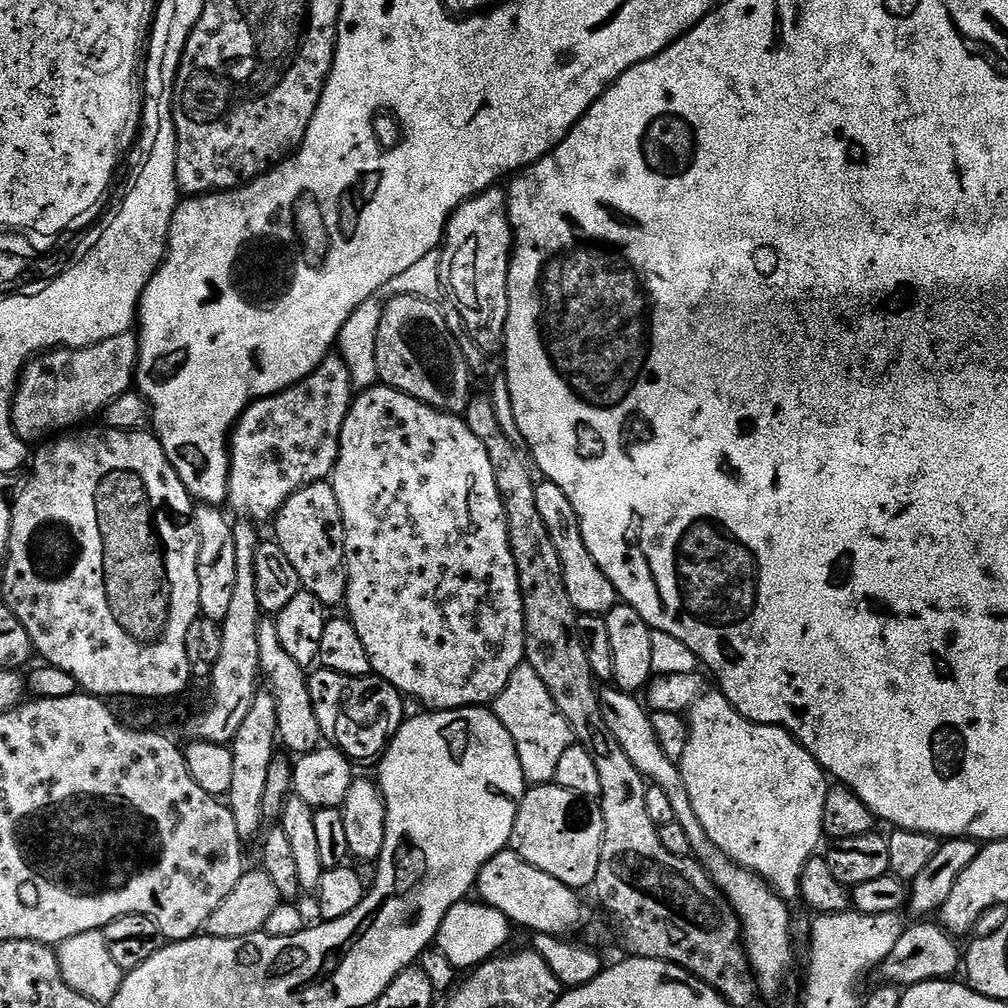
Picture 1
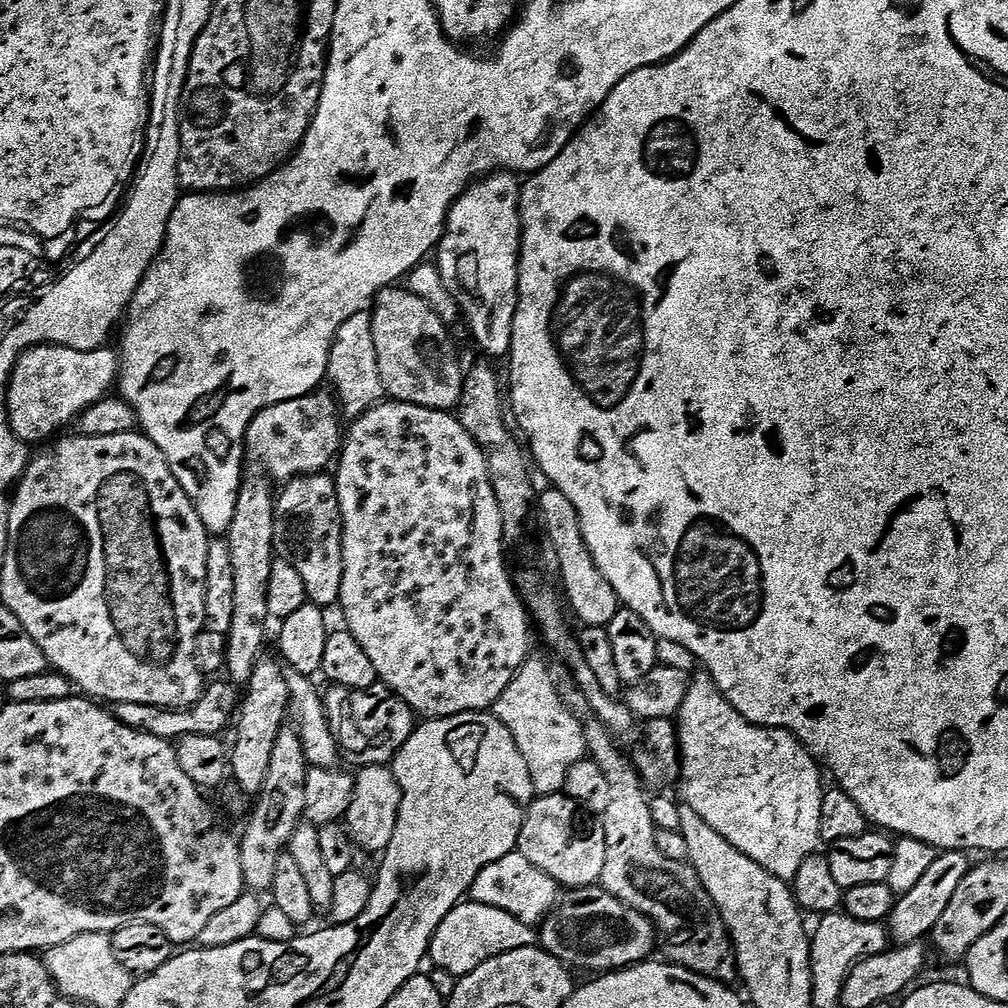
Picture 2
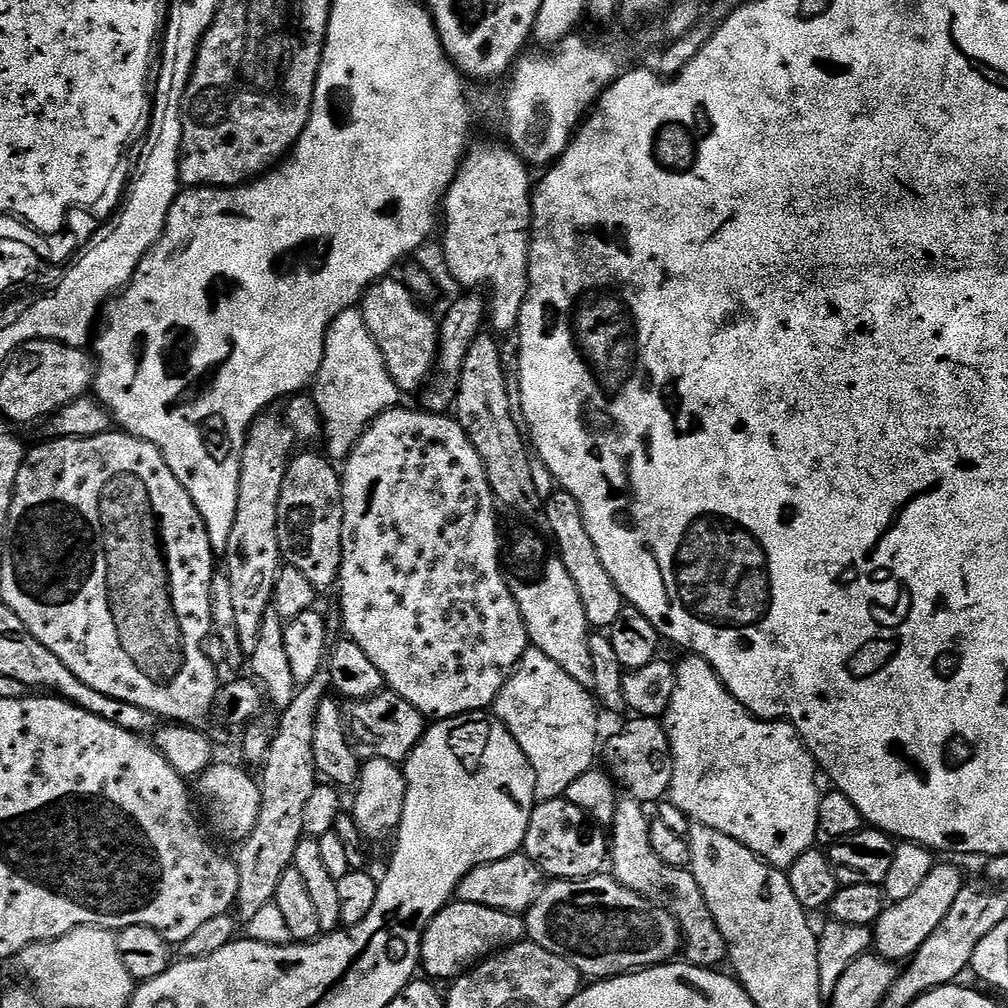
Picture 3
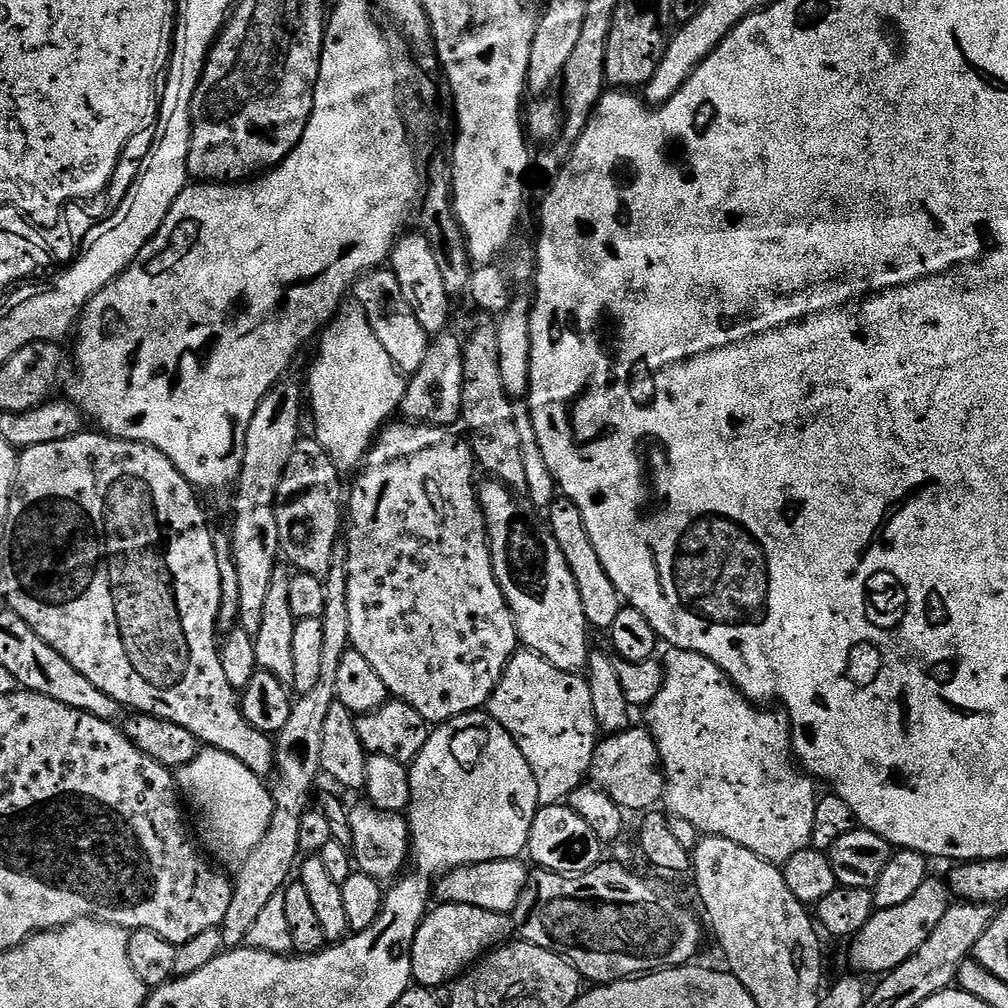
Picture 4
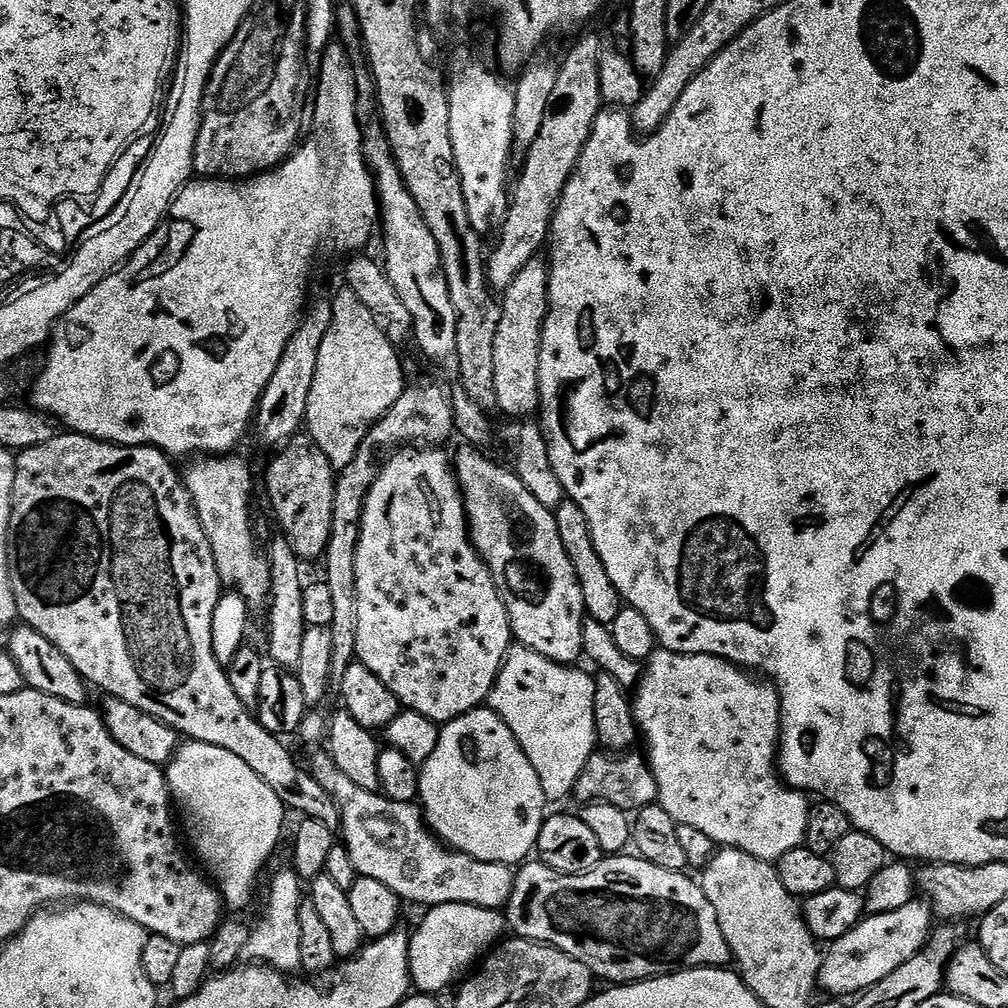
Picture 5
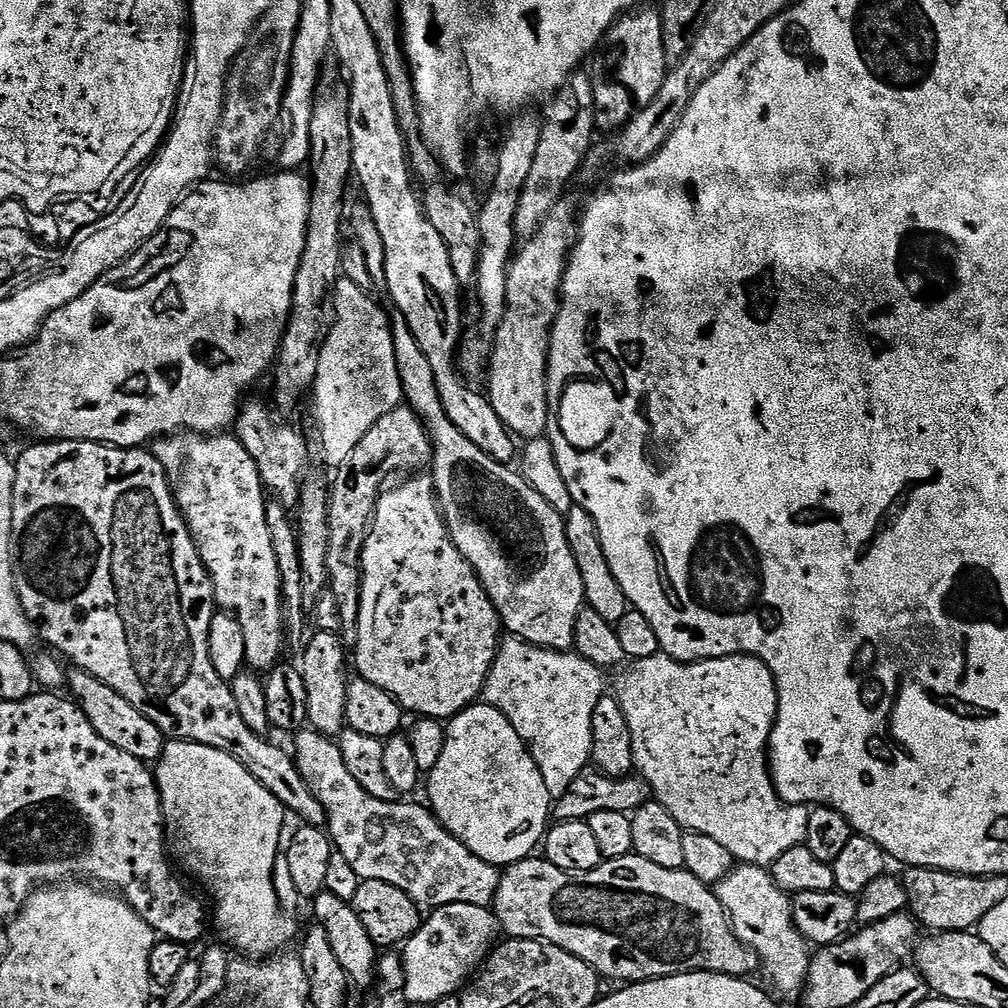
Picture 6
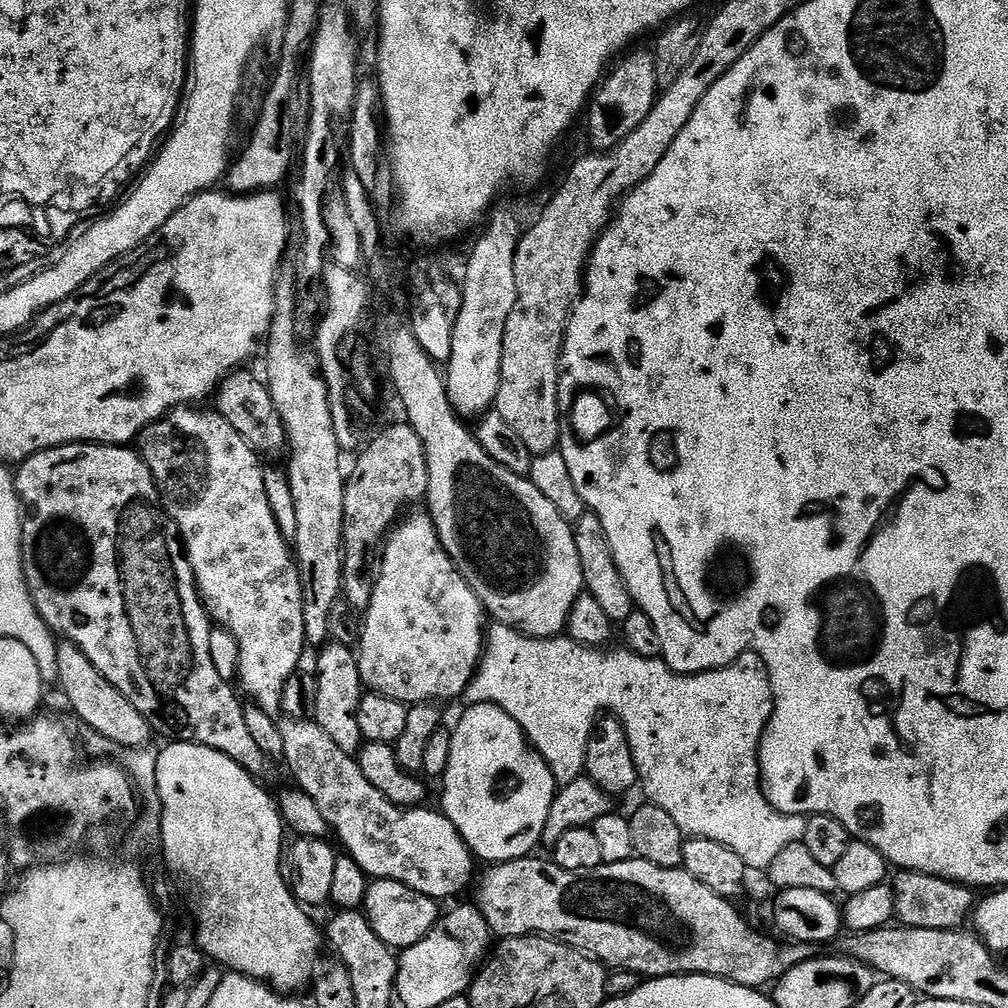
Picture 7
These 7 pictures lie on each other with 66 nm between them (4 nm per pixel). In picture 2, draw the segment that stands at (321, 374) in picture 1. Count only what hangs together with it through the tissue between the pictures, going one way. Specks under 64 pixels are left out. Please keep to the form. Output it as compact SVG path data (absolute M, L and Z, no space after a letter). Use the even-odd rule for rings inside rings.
M317 390L311 396L263 408L252 420L248 427L247 455L268 460L267 471L273 481L291 482L298 476L323 473L327 464L339 457L342 451L342 412L337 401L329 393L328 396L324 390Z

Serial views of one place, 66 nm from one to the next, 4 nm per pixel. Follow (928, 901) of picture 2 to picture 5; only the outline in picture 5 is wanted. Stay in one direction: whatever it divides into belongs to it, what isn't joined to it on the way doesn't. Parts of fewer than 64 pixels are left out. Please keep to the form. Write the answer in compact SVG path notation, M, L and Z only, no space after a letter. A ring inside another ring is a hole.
M913 898L906 906L890 910L890 914L865 915L850 934L842 934L842 938L827 945L826 955L820 962L819 987L825 988L832 998L852 998L866 992L882 982L882 978L894 974L898 966L923 952L933 931L932 905L923 898Z

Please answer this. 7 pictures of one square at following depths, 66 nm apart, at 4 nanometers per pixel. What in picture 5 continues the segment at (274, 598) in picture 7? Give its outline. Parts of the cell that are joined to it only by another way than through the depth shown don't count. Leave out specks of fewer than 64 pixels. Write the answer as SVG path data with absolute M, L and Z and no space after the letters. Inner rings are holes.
M208 454L191 461L182 479L192 505L196 507L202 530L210 542L221 585L240 592L249 609L263 609L271 594L271 570L263 551L256 552L252 533L252 472L237 454Z

